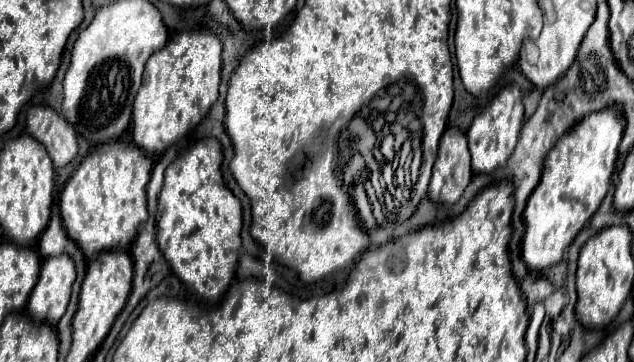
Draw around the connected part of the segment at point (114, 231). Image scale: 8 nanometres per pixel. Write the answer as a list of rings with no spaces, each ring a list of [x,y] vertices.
[[[115,140],[97,146],[71,174],[69,182],[61,192],[61,220],[71,240],[75,240],[87,258],[95,258],[103,250],[127,250],[135,238],[139,226],[147,216],[147,184],[151,176],[151,158],[129,140]]]

